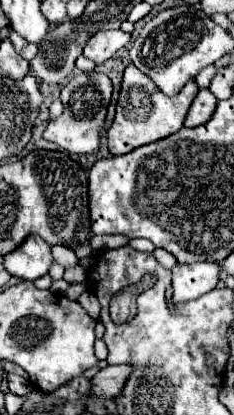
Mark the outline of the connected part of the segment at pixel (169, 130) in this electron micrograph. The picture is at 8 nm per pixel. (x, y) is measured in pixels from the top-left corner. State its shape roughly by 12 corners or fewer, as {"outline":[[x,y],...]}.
{"outline":[[124,71],[108,149],[124,155],[182,129],[198,93],[166,97]]}

